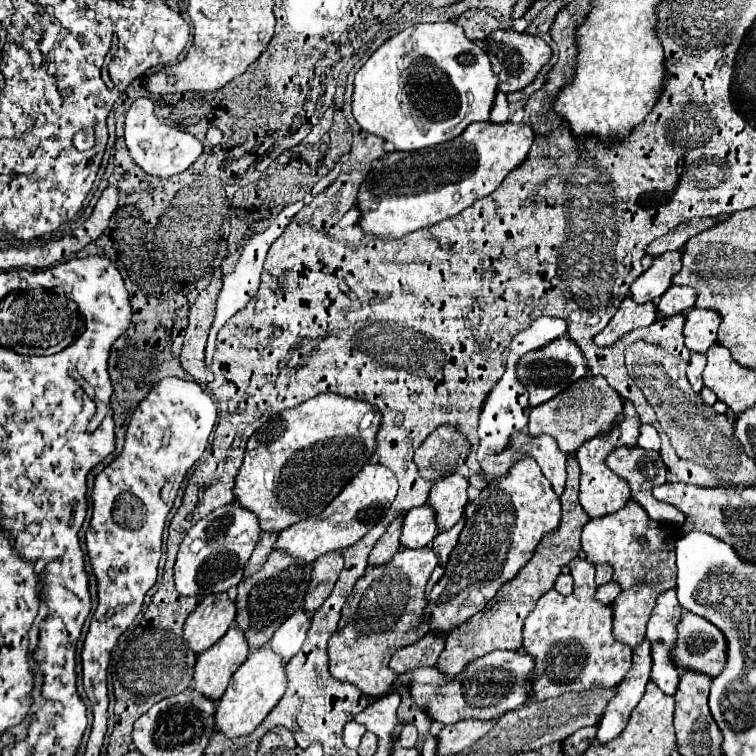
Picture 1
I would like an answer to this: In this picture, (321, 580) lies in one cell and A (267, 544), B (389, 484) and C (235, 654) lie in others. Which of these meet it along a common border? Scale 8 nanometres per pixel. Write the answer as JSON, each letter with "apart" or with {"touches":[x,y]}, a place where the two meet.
{"A":"apart","B":{"touches":[326,553]},"C":"apart"}

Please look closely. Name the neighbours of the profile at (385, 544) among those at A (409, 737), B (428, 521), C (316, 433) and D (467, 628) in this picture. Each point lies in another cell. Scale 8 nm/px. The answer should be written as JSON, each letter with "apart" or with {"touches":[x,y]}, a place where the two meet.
{"A":"apart","B":{"touches":[399,532]},"C":"apart","D":"apart"}

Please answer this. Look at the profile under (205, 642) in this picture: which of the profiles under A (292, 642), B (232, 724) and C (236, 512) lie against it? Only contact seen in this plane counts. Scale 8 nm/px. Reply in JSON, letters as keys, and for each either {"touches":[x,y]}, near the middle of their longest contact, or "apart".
{"A":"apart","B":"apart","C":{"touches":[213,594]}}

